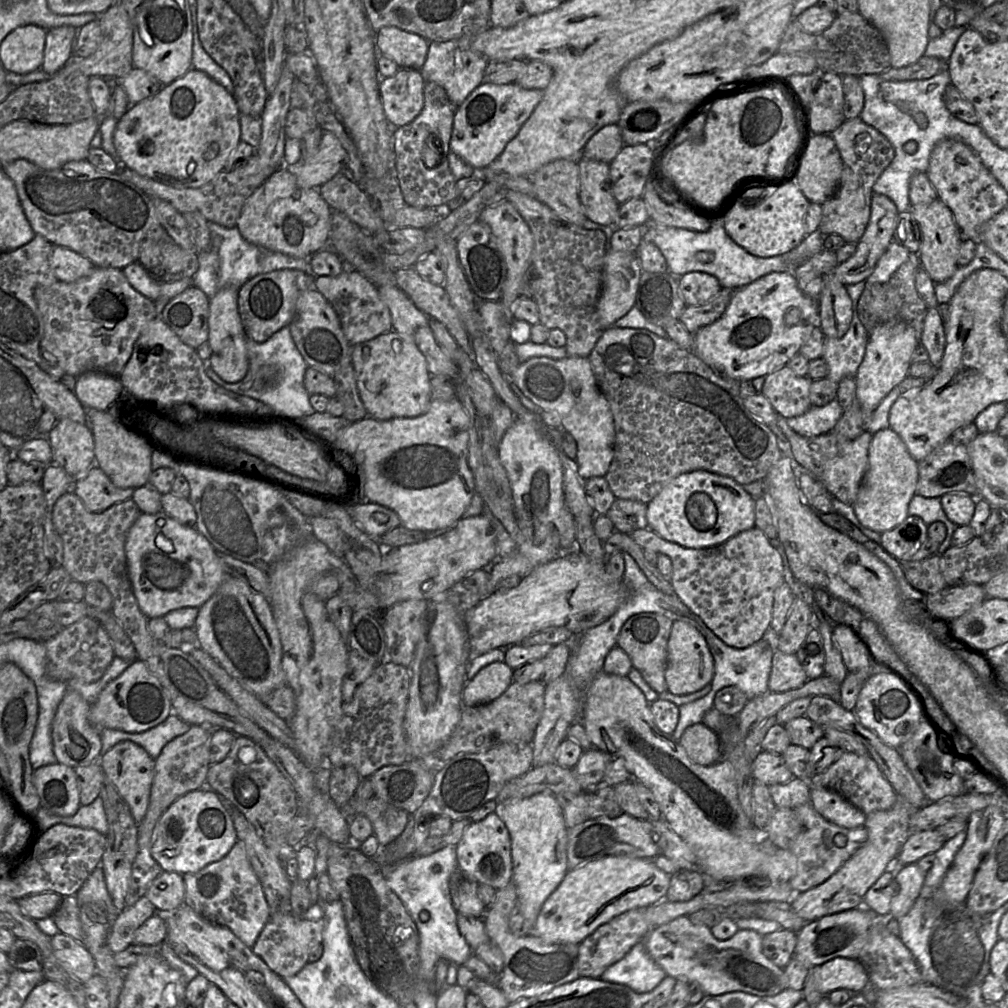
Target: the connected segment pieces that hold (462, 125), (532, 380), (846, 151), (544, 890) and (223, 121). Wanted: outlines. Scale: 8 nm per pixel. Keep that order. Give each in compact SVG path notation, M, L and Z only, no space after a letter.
M482 82L456 108L450 149L476 170L486 168L516 136L543 97L543 91L524 89L516 83Z
M533 357L520 363L507 378L541 410L550 410L560 415L562 429L568 431L577 442L575 462L581 477L587 480L606 475L614 452L613 416L587 357Z
M860 117L846 120L831 134L840 153L843 170L839 187L823 204L818 230L825 236L840 235L846 243L857 243L870 219L873 185L892 162L895 152L889 140Z
M551 793L498 803L495 811L505 823L511 838L513 883L524 921L521 933L531 935L542 905L567 873L566 827L561 807Z
M190 69L182 78L173 83L163 86L154 96L136 104L130 105L130 109L118 120L113 135L114 146L117 151L117 157L120 164L137 172L143 177L156 180L162 184L173 186L175 188L199 188L213 180L220 172L225 169L225 165L230 154L237 148L241 142L240 111L233 95L226 91L224 87L216 83L204 72L196 69Z

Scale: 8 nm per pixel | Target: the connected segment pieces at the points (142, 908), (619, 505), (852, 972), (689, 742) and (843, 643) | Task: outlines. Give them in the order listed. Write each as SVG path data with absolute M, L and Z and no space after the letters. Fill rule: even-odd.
M143 896L134 905L126 906L113 924L109 947L113 953L125 950L134 943L135 931L156 913L154 905Z
M616 498L606 515L616 531L631 534L634 530L648 528L647 504L629 499Z
M839 957L809 969L815 988L824 996L837 989L861 994L870 985L863 964L857 959Z
M703 722L688 727L679 740L689 759L702 766L710 766L723 758L718 735Z
M835 624L832 638L839 648L843 663L850 672L866 669L871 665L872 655L856 632L844 624Z

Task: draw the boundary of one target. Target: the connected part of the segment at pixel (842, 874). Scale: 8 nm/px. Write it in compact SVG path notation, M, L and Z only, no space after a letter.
M902 798L888 810L866 815L864 827L868 838L831 877L820 885L803 893L796 893L789 901L790 908L808 923L846 910L863 907L863 899L869 888L888 870L910 835L909 819L914 807Z

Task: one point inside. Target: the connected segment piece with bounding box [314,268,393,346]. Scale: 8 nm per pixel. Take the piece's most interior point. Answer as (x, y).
(363, 315)

